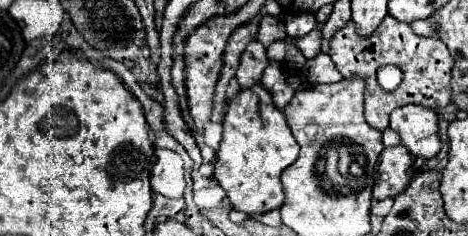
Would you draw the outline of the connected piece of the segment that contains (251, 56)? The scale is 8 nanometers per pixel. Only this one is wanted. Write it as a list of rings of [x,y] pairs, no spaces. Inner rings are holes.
[[[258,39],[250,41],[248,47],[244,49],[244,53],[240,55],[240,65],[236,71],[236,79],[238,79],[240,87],[250,87],[250,85],[258,83],[262,77],[262,69],[266,69],[268,63],[270,63],[270,59],[266,57],[264,45]]]

